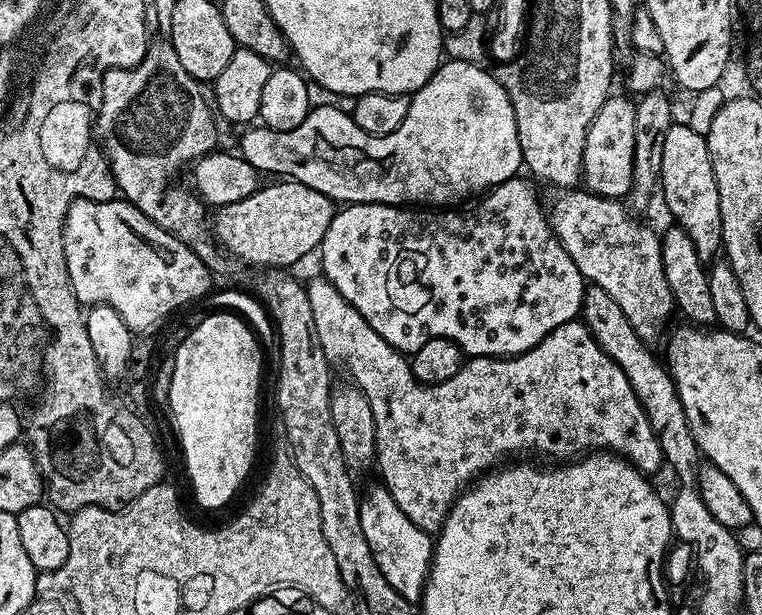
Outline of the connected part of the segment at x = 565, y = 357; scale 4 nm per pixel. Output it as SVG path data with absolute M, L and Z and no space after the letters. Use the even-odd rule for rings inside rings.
M316 274L312 281L307 281L306 287L308 289L308 297L310 298L310 311L314 313L314 330L318 334L318 342L324 347L326 358L333 365L341 364L352 375L349 376L351 383L363 390L364 396L370 402L370 410L374 410L376 464L378 469L380 468L381 474L384 475L382 483L385 488L390 490L394 502L398 502L402 514L406 514L406 518L410 518L410 522L414 522L414 526L418 526L424 532L429 534L439 533L440 528L444 525L445 518L448 517L448 511L451 510L452 503L455 502L457 496L485 470L495 469L501 462L507 461L509 458L519 457L516 456L519 452L537 452L540 456L548 455L552 459L549 461L552 462L568 462L581 454L607 450L617 456L623 456L639 472L645 474L653 474L652 472L659 470L660 464L662 468L662 465L665 463L664 455L660 449L660 437L654 434L654 430L646 418L646 410L638 402L638 398L634 394L626 374L602 351L596 339L586 330L582 330L582 324L579 319L571 320L562 326L558 326L553 332L546 334L546 338L542 338L542 342L538 342L538 346L526 350L520 356L506 356L503 358L474 356L460 367L458 374L454 374L454 378L446 378L446 382L441 384L426 385L419 384L412 376L412 366L406 359L405 353L397 352L394 346L390 346L390 342L382 339L368 325L366 318L362 318L362 314L358 314L358 310L354 310L354 306L350 306L350 302L346 302L346 298L342 298L342 294L338 294L335 286L329 280L325 280L323 275Z

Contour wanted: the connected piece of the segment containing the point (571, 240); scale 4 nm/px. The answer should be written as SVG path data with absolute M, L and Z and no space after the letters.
M584 188L563 189L549 207L549 224L585 281L606 290L647 344L660 335L662 322L675 311L673 294L662 266L658 232L630 216L620 200L596 196Z

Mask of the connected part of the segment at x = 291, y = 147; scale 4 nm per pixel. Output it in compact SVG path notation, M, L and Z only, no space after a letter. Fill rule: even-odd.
M445 59L433 76L418 91L411 93L406 118L402 118L400 125L385 136L366 134L366 130L362 130L362 126L358 126L349 113L343 112L334 105L326 105L308 111L306 118L302 118L302 122L298 122L298 126L294 126L294 130L274 130L263 126L252 126L245 129L240 140L240 148L238 148L239 155L261 174L269 172L272 175L269 177L272 178L297 180L318 190L318 194L326 194L334 202L339 202L344 206L349 204L395 204L397 206L431 206L436 210L444 210L449 206L463 205L465 202L487 193L489 189L497 188L502 182L513 179L519 173L516 171L521 171L524 163L522 146L518 142L518 126L516 125L514 106L504 87L496 81L495 75L489 69L487 72L484 68L486 67L472 64L470 61Z

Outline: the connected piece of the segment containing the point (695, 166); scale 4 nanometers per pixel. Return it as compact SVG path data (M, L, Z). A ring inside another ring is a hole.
M673 122L666 130L666 142L662 142L662 170L658 181L659 191L664 192L664 204L675 223L690 236L698 258L712 262L721 255L722 206L718 202L718 182L714 178L714 166L710 162L708 137L692 130L686 122Z

